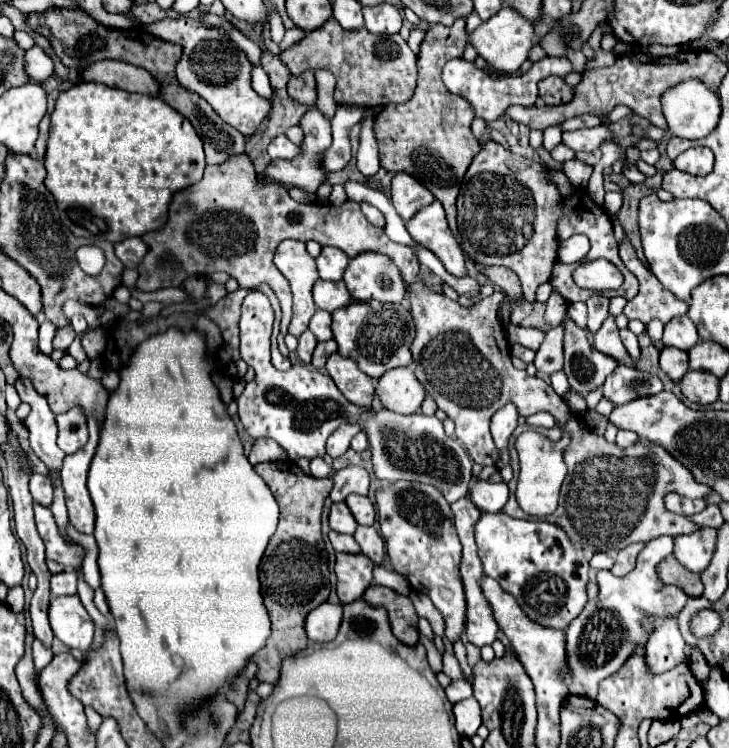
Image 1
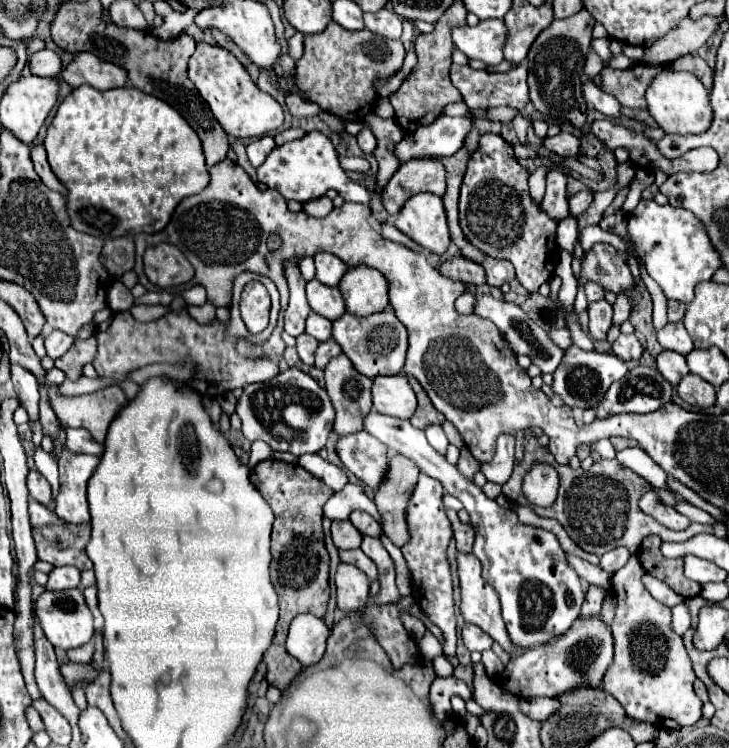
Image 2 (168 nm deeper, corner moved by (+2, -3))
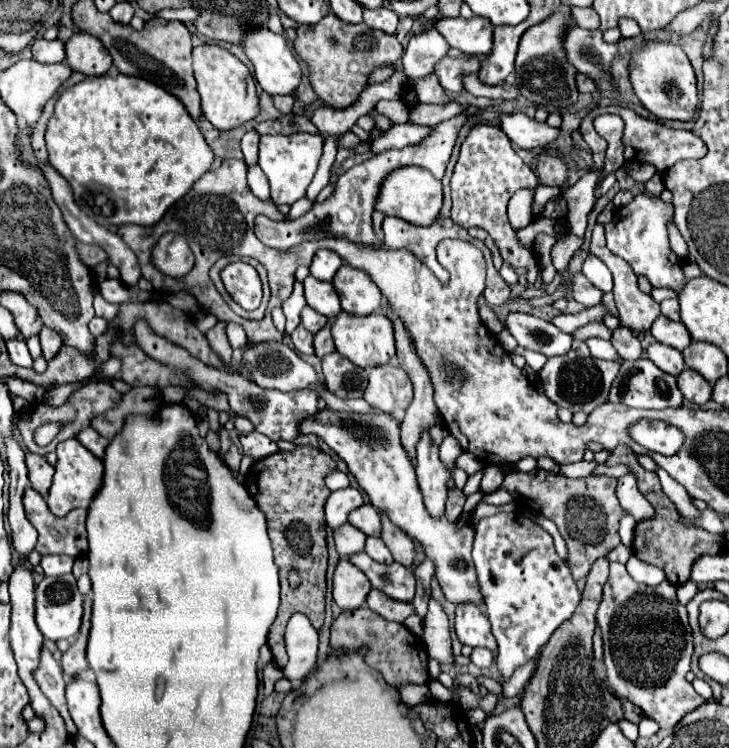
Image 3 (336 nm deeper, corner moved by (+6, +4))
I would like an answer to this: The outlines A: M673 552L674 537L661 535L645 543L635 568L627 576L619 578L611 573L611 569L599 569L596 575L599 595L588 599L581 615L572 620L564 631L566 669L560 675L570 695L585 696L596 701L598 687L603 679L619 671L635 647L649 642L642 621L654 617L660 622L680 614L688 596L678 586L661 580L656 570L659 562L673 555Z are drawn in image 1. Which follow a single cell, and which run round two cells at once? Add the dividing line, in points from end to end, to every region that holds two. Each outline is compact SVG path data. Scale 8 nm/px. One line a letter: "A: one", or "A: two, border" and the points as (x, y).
A: one

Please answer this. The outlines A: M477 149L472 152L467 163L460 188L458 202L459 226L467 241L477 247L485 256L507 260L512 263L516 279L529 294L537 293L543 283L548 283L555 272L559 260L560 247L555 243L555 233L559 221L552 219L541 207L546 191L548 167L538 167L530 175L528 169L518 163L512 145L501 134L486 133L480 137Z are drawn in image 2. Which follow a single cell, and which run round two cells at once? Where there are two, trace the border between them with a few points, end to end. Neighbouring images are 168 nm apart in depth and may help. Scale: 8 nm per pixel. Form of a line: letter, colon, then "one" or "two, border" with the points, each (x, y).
A: two, border (530, 175), (527, 179), (529, 194), (536, 203), (540, 204)

